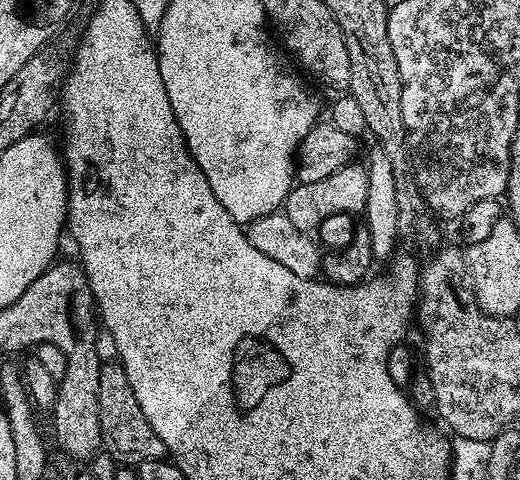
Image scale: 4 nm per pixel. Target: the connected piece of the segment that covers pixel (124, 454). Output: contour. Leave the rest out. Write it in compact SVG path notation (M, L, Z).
M105 361L98 372L98 416L103 449L117 463L139 464L165 457L162 439L154 433L154 428L150 428L146 416L142 416L134 388L130 388L130 380L126 380L126 372L119 361Z

